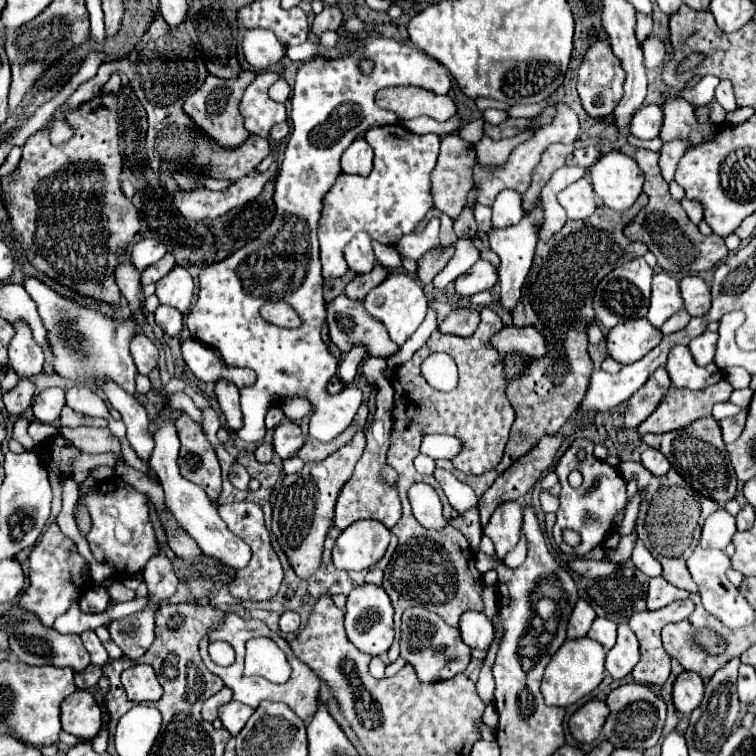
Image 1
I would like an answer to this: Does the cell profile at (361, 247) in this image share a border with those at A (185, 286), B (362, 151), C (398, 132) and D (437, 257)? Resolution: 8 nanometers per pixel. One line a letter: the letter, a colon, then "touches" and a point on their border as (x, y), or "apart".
A: apart
B: apart
C: touches (348, 242)
D: apart

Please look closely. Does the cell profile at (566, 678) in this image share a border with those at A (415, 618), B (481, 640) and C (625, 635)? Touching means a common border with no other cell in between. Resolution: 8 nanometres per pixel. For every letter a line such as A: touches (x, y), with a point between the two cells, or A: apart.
A: apart
B: apart
C: touches (604, 662)

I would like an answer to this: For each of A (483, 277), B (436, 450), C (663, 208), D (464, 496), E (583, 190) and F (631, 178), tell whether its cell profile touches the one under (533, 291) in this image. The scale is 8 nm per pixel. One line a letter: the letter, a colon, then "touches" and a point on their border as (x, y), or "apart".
A: apart
B: touches (444, 459)
C: touches (631, 219)
D: touches (459, 479)
E: touches (587, 217)
F: touches (616, 210)

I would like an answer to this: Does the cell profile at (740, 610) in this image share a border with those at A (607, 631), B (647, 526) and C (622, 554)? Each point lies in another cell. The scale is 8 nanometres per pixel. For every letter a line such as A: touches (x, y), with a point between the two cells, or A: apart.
A: apart
B: touches (690, 572)
C: apart

